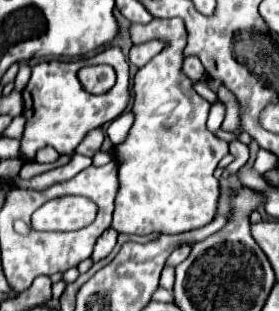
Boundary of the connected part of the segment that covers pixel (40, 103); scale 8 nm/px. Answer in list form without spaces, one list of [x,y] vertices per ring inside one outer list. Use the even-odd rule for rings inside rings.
[[[112,46],[92,58],[78,60],[78,62],[40,62],[32,68],[32,76],[28,86],[22,92],[24,96],[24,116],[26,116],[26,130],[22,134],[20,142],[20,160],[32,162],[36,150],[44,146],[52,146],[58,154],[72,156],[76,146],[86,138],[86,134],[94,128],[104,126],[106,122],[112,122],[126,106],[128,106],[128,62],[118,46]],[[94,64],[110,64],[116,70],[116,86],[102,94],[94,96],[88,94],[80,80],[78,70],[82,66],[94,66]]]

